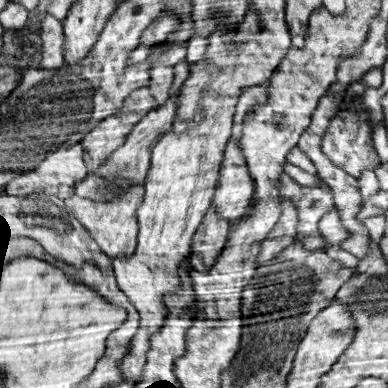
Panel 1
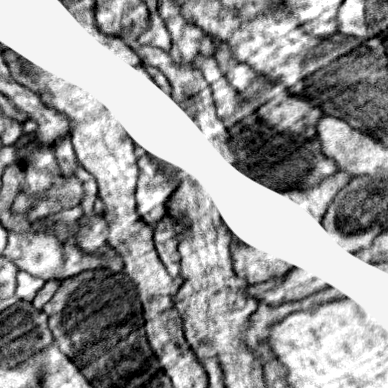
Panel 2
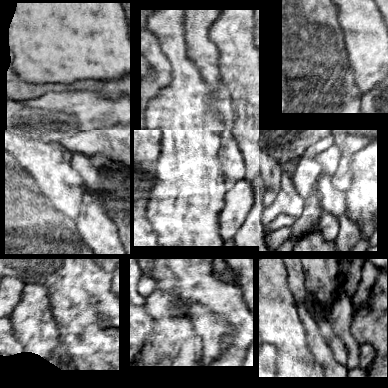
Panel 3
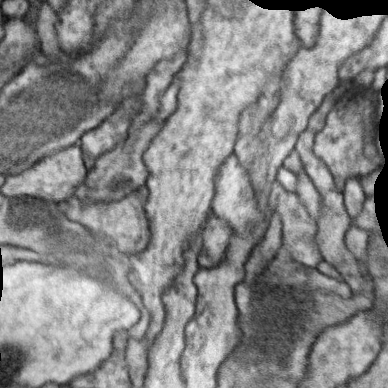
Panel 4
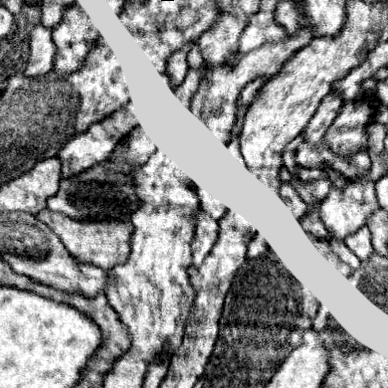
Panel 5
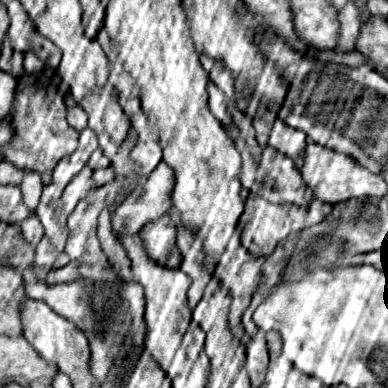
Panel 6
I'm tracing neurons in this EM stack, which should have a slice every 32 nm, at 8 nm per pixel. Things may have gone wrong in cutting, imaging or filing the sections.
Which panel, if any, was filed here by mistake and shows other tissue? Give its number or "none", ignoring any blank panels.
none

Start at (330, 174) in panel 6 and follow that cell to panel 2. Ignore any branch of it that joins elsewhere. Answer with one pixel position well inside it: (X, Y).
(357, 153)

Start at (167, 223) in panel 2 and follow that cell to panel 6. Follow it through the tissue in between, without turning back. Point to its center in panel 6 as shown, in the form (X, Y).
(158, 238)

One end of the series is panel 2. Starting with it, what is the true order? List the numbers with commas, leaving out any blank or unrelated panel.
2, 5, 3, 1, 4, 6

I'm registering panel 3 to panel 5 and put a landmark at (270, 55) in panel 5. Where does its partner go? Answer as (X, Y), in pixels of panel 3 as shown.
(225, 303)

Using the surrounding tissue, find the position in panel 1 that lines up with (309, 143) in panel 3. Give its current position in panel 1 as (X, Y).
(329, 261)

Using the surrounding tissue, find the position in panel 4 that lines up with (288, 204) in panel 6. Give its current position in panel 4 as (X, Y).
(101, 202)

